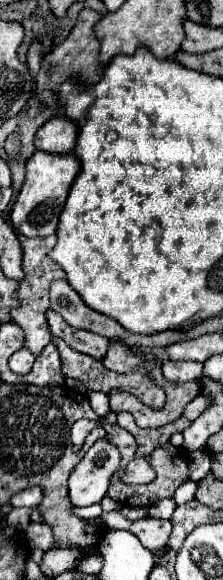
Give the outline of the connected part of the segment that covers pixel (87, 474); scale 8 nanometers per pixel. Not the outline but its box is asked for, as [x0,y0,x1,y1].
[69,439,121,507]

